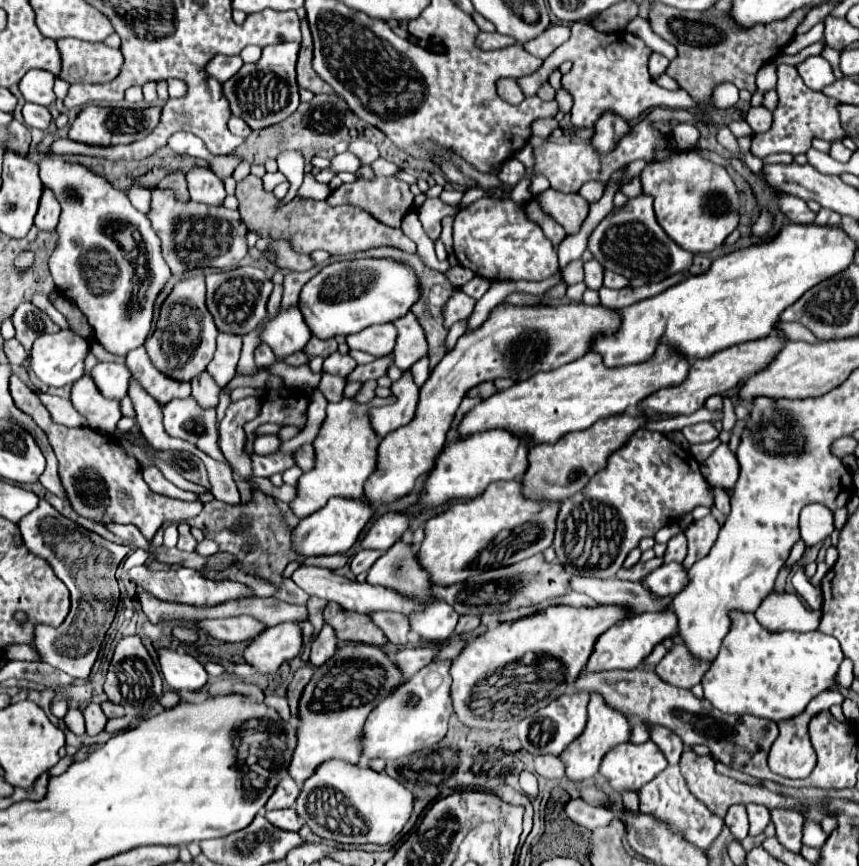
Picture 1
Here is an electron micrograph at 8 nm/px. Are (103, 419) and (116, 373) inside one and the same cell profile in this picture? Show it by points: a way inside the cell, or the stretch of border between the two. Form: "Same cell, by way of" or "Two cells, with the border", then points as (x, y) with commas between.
Two cells, with the border (88, 373), (99, 393), (104, 398), (119, 400)

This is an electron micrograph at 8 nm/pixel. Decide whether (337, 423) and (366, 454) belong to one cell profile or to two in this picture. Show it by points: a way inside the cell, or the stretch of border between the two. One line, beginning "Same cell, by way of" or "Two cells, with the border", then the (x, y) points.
Same cell, by way of (344, 434), (356, 439)

